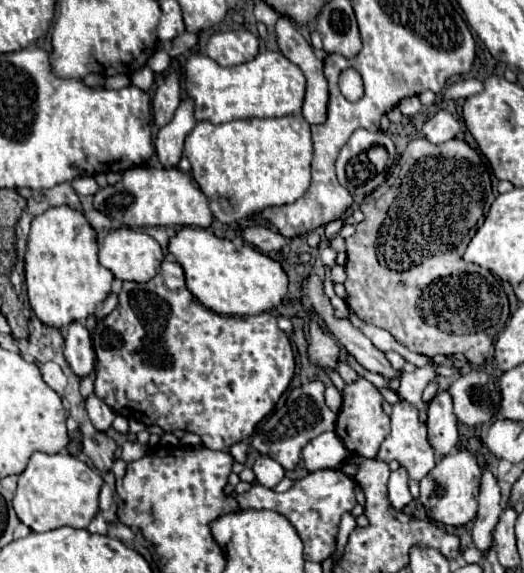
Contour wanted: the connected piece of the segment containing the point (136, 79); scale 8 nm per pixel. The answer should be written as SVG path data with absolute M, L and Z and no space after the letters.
M145 65L143 69L139 69L131 75L131 83L137 85L139 89L143 89L143 91L149 91L149 87L153 85L153 71Z

